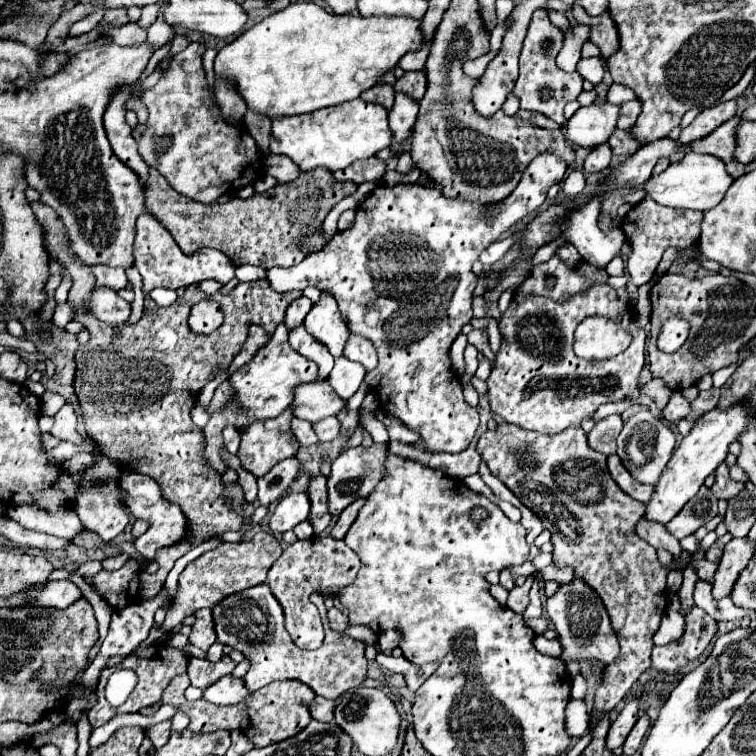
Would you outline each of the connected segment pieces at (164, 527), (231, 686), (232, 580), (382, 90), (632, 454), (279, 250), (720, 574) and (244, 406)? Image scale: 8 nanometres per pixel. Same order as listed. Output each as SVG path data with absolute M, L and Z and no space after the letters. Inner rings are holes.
M125 471L121 475L121 487L125 489L126 503L130 513L137 519L147 519L149 521L149 529L147 533L143 533L141 537L135 539L135 549L149 561L155 559L155 551L159 547L167 547L171 543L177 543L185 537L185 527L187 527L187 519L183 517L181 509L175 507L171 501L167 501L161 495L161 489L157 483L153 483L151 477L143 475L143 473L133 473L133 471Z
M223 675L219 681L203 691L203 699L215 705L237 705L243 703L249 695L251 691L247 689L243 677L235 675Z
M259 531L249 541L221 543L217 549L203 553L201 557L191 561L181 571L179 589L171 601L171 607L169 607L167 617L163 621L163 629L173 631L187 615L191 615L199 609L213 609L225 597L239 593L239 591L245 591L249 587L255 587L259 583L265 583L267 569L273 565L275 559L281 557L281 553L283 553L281 541L269 531Z
M375 85L375 87L371 87L371 89L367 89L367 91L363 91L363 99L365 101L375 101L375 103L381 103L381 105L385 105L387 109L391 109L391 105L393 105L393 85Z
M639 411L637 415L633 415L623 425L623 431L617 437L617 455L621 457L623 465L639 483L647 485L655 485L659 481L667 461L671 459L673 447L675 447L673 431L663 421L655 419L649 411Z
M149 169L145 209L175 237L183 253L193 253L201 247L213 247L227 253L233 265L249 263L271 269L293 267L301 263L305 255L299 253L299 245L295 245L295 241L299 241L301 233L311 233L311 229L317 229L331 207L355 191L355 183L335 181L327 169L313 169L301 173L291 183L279 183L273 189L249 199L233 197L227 203L203 205L183 197L171 189L167 179L157 169Z
M731 539L725 545L723 557L715 571L715 583L713 583L715 599L723 599L733 591L733 585L739 579L741 571L747 567L749 559L753 557L753 551L755 543L749 543L747 539Z
M281 323L273 335L273 339L269 341L269 345L261 347L255 357L243 365L241 369L237 369L229 381L235 389L235 397L233 401L221 409L221 411L215 411L209 419L209 423L203 427L203 435L205 435L205 457L207 461L211 463L213 469L217 469L219 473L225 471L227 463L219 457L219 449L223 447L223 437L221 437L221 429L227 425L227 423L233 423L237 429L255 421L255 419L271 419L271 417L277 417L291 401L293 401L293 391L297 385L303 385L303 383L313 383L319 379L319 367L315 361L307 359L305 355L297 353L289 341L289 329L285 327L285 323Z

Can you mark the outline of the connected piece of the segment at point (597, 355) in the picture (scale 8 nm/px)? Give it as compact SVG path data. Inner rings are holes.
M587 317L575 331L575 355L587 361L609 359L625 351L631 343L631 335L617 323L603 317Z

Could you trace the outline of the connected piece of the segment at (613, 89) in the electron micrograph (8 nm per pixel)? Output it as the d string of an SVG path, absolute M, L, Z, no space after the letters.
M613 83L607 91L607 101L609 103L615 103L615 105L621 105L623 101L631 101L635 99L635 93L631 93L629 87L625 85L619 85L619 83Z

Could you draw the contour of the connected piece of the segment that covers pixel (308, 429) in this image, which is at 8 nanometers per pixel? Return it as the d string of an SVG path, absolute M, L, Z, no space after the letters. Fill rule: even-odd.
M295 417L295 419L291 421L291 429L293 429L295 437L299 439L301 447L309 447L309 445L319 443L319 437L315 435L315 429L313 429L313 425L311 425L309 421L303 421L303 419L297 419L297 417Z

